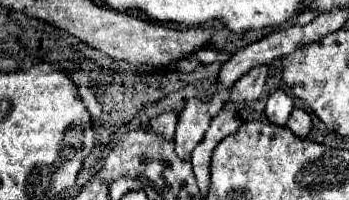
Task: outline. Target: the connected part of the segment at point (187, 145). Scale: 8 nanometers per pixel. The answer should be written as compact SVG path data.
M191 98L183 112L179 114L179 122L177 122L177 132L175 132L175 152L189 160L191 150L203 140L207 128L211 122L211 114L209 114L209 104L205 100L199 98Z

